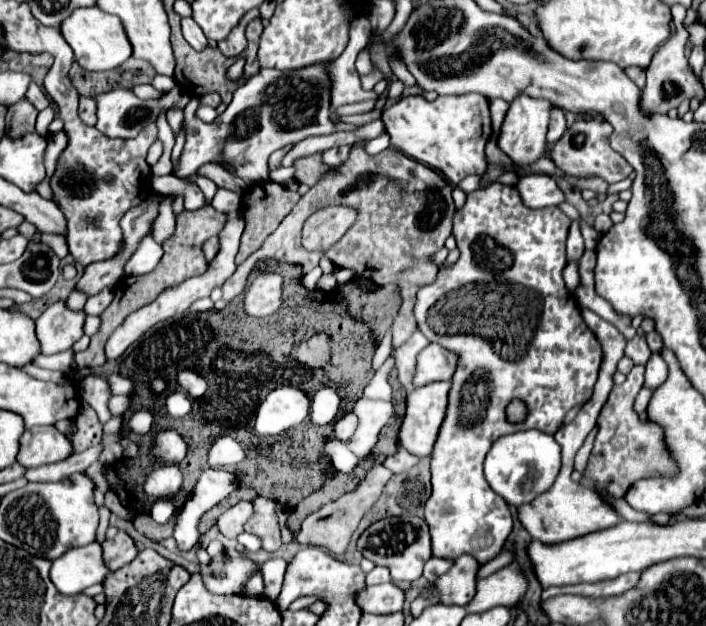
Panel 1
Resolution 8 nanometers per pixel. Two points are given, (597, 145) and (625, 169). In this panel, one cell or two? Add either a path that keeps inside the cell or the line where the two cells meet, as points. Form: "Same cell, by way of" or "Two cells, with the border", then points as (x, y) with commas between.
Same cell, by way of (613, 156)

